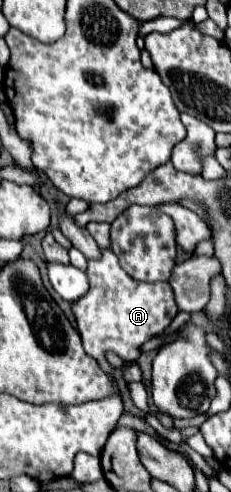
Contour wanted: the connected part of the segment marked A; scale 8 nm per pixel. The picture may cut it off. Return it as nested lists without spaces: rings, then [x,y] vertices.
[[[102,249],[100,253],[100,259],[88,261],[86,275],[90,291],[72,303],[72,313],[76,317],[84,351],[114,379],[114,367],[106,361],[106,353],[114,351],[122,359],[138,359],[142,345],[170,325],[178,307],[168,283],[136,281],[118,265],[118,257],[110,249]]]

